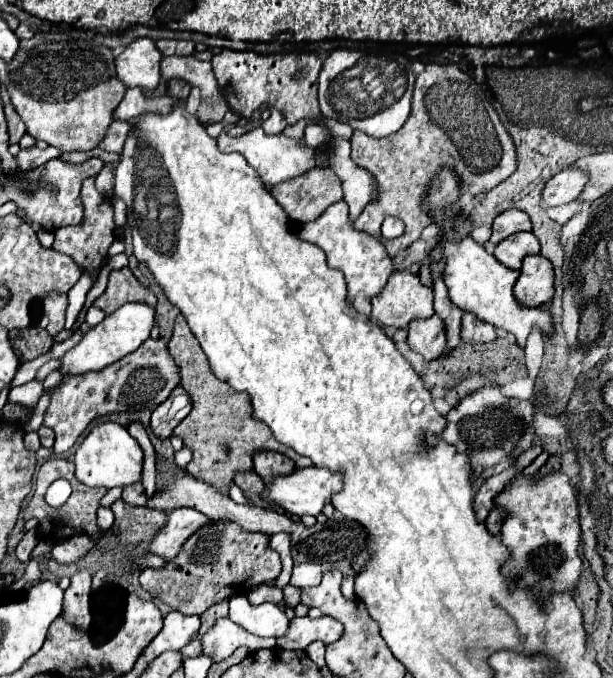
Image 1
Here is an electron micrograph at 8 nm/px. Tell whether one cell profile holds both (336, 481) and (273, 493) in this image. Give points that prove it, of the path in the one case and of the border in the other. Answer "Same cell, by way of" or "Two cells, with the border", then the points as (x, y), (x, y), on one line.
Same cell, by way of (333, 481), (327, 490)

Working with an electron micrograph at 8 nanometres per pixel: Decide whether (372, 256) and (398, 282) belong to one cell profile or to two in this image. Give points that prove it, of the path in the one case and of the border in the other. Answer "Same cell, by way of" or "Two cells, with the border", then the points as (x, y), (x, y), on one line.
Two cells, with the border (371, 299), (384, 289), (384, 286), (386, 286), (390, 274), (392, 274), (392, 272), (395, 271)

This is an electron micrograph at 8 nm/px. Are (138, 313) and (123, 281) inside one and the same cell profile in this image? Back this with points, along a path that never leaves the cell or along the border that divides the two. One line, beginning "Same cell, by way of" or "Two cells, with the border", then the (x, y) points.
Two cells, with the border (107, 315), (113, 314), (118, 308), (120, 308), (120, 306), (123, 306), (124, 304), (134, 302), (148, 304), (148, 306), (155, 308)

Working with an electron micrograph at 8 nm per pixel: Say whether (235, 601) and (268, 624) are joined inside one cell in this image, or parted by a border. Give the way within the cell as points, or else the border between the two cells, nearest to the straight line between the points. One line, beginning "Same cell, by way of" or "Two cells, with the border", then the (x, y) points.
Same cell, by way of (267, 624)

